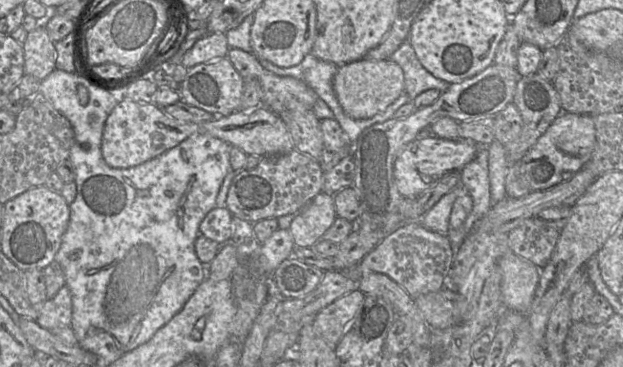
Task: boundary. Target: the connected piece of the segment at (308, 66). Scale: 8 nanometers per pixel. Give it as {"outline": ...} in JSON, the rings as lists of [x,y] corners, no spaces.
{"outline":[[[308,53],[299,64],[291,67],[279,67],[265,59],[258,60],[263,68],[278,76],[290,76],[306,83],[327,103],[335,119],[340,119],[341,114],[352,123],[369,119],[354,119],[344,112],[333,89],[333,79],[339,68],[337,64],[321,60],[312,53]]]}

